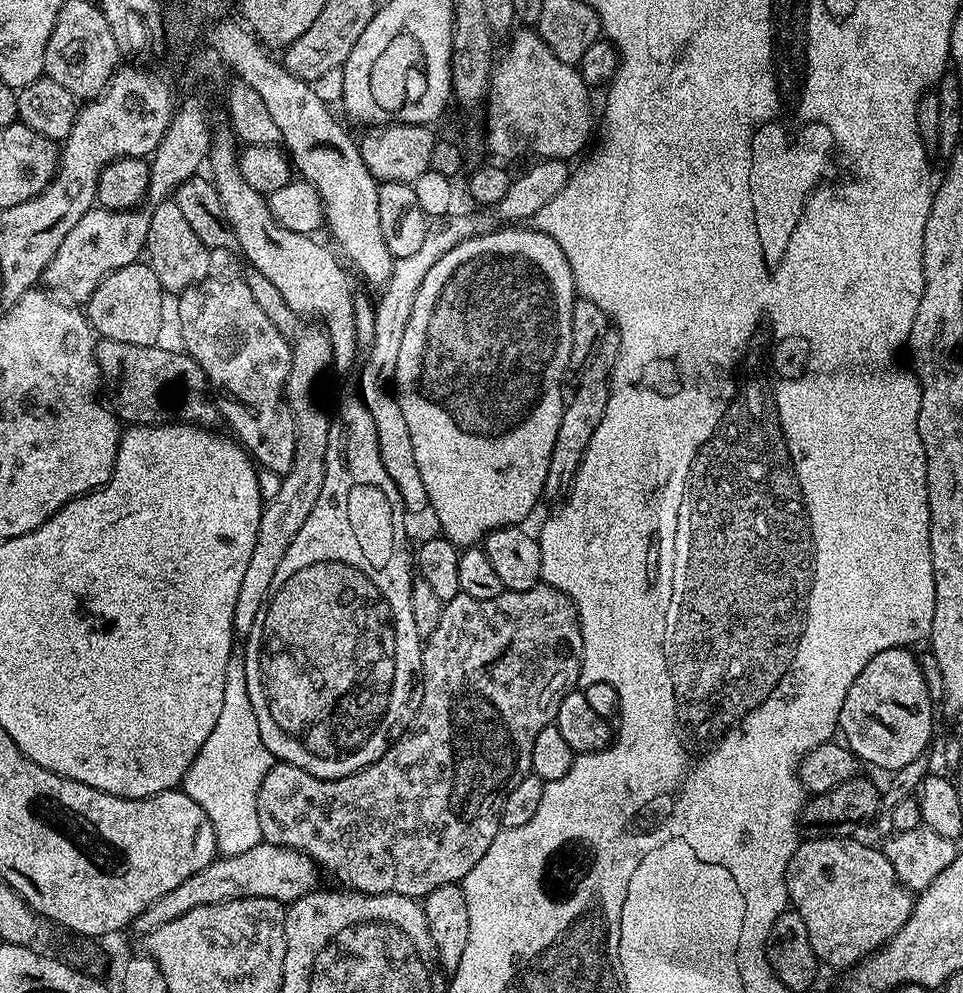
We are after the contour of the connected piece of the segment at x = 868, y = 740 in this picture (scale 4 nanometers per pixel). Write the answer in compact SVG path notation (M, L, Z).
M897 646L874 654L862 666L862 674L854 678L850 690L846 690L840 711L838 728L843 743L856 755L857 761L865 760L876 768L885 768L888 774L923 757L932 740L934 696L928 692L919 659L908 652L911 651L907 647Z

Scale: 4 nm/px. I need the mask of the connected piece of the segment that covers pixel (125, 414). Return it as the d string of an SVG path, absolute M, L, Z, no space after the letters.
M102 338L97 341L95 350L96 364L101 375L116 384L117 398L114 406L117 417L128 424L157 423L169 402L174 388L184 382L187 391L186 401L182 404L183 417L193 418L193 421L204 426L204 404L202 398L207 396L209 389L208 376L188 353L177 349L170 350L155 344L148 346L133 346L129 343L114 342L113 339Z

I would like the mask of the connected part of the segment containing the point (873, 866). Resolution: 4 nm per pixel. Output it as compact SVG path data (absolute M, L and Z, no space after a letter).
M824 834L821 840L808 840L797 843L794 854L788 863L788 869L784 875L784 885L788 887L788 898L791 907L802 918L802 922L806 922L806 934L810 934L810 946L814 946L814 954L817 961L821 965L829 964L832 968L844 968L843 970L851 969L853 966L860 963L865 956L869 955L873 950L880 947L890 939L897 930L910 918L914 905L914 896L909 889L905 888L894 874L894 866L890 866L890 862L886 858L886 854L879 848L867 848L864 844L859 844L856 840L839 840L839 835Z

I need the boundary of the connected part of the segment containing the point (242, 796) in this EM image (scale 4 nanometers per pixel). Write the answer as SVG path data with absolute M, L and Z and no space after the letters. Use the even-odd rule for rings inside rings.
M234 654L228 659L226 666L226 690L222 690L222 711L218 713L218 722L214 730L210 730L210 738L202 742L202 750L189 766L182 781L182 791L202 810L206 810L206 818L214 826L216 835L216 850L220 856L246 854L246 850L254 850L262 842L260 827L258 826L258 790L262 786L262 778L272 769L274 757L262 742L262 734L258 730L258 717L254 714L254 705L250 702L250 690L246 682L243 655Z

